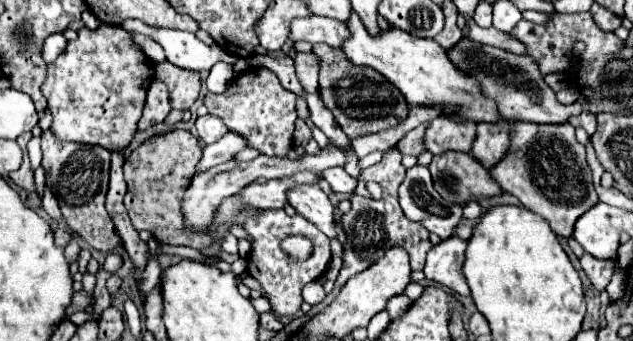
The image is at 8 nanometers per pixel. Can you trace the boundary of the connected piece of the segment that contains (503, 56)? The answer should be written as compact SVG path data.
M462 37L458 45L450 47L448 51L450 61L466 75L474 77L482 89L484 97L490 97L498 103L498 111L506 119L522 119L522 121L534 121L534 123L564 123L570 115L582 113L580 103L562 105L556 99L556 93L552 87L544 81L542 73L538 73L538 65L534 65L532 57L526 55L514 55L496 47L478 45L470 41L468 37Z

